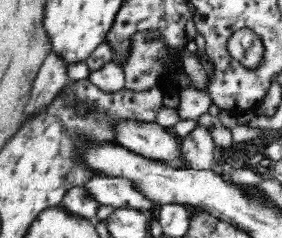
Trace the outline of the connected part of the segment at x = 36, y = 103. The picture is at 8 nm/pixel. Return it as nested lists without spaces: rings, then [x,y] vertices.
[[[55,49],[46,57],[34,80],[31,98],[25,108],[25,117],[31,116],[49,104],[63,86],[70,82],[68,63]]]

